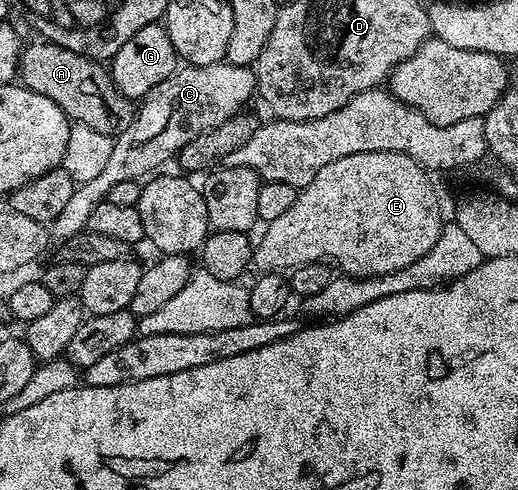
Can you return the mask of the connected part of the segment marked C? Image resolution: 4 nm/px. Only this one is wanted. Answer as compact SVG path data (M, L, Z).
M225 61L211 63L210 66L181 65L176 72L154 86L153 90L147 92L137 107L135 116L129 126L119 133L114 139L110 152L109 161L105 168L93 179L93 181L77 185L74 194L70 196L68 205L58 214L58 218L50 225L51 237L58 242L68 240L87 229L90 214L94 206L107 199L112 186L118 182L142 180L155 173L164 162L172 159L179 153L182 146L193 141L198 134L221 125L230 117L237 115L241 108L250 98L255 95L256 75L255 71L247 65L229 64Z

